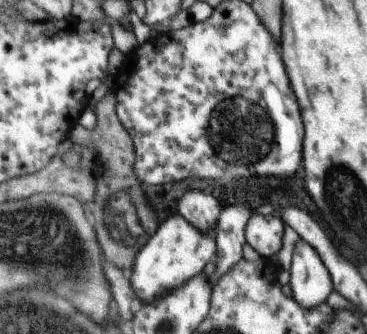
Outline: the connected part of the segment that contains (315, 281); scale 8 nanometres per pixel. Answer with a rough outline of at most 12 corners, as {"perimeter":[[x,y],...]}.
{"perimeter":[[309,242],[295,244],[293,298],[307,310],[335,290],[331,270]]}

